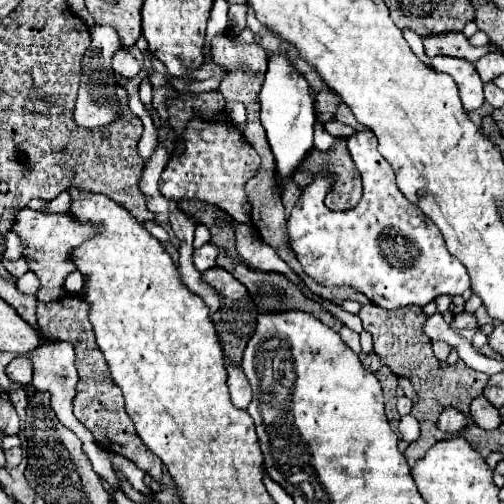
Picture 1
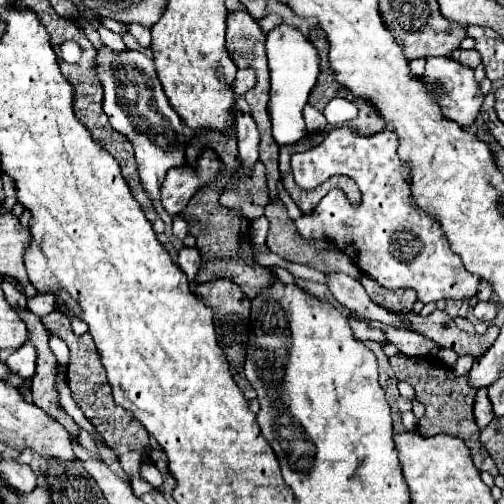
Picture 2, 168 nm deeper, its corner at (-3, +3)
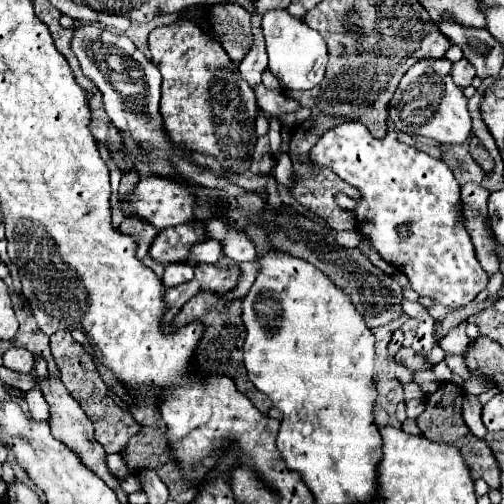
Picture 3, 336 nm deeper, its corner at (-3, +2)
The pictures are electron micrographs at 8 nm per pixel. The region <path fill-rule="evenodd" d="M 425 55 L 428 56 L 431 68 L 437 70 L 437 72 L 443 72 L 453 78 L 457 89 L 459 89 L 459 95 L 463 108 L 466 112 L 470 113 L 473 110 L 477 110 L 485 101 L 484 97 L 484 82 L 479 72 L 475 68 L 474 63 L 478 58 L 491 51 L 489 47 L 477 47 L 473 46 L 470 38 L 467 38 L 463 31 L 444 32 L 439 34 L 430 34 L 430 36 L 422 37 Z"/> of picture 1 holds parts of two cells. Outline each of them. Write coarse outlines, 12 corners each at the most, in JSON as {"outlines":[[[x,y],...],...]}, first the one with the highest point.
{"outlines":[[[463,31],[422,37],[428,59],[454,56],[475,63],[491,51]],[[437,55],[431,68],[453,78],[463,108],[485,101],[484,82],[474,63]]]}

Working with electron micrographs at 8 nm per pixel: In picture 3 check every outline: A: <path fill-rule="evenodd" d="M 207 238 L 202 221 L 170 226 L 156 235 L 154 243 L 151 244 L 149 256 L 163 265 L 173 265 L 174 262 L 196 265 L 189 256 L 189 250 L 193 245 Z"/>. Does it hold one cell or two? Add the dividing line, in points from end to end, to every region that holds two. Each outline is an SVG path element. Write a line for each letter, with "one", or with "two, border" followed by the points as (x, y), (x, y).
A: one

